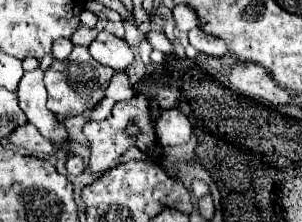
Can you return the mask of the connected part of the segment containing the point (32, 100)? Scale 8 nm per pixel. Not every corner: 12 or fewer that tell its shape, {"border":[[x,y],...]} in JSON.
{"border":[[41,67],[23,75],[19,105],[65,151],[67,131],[45,107]]}

